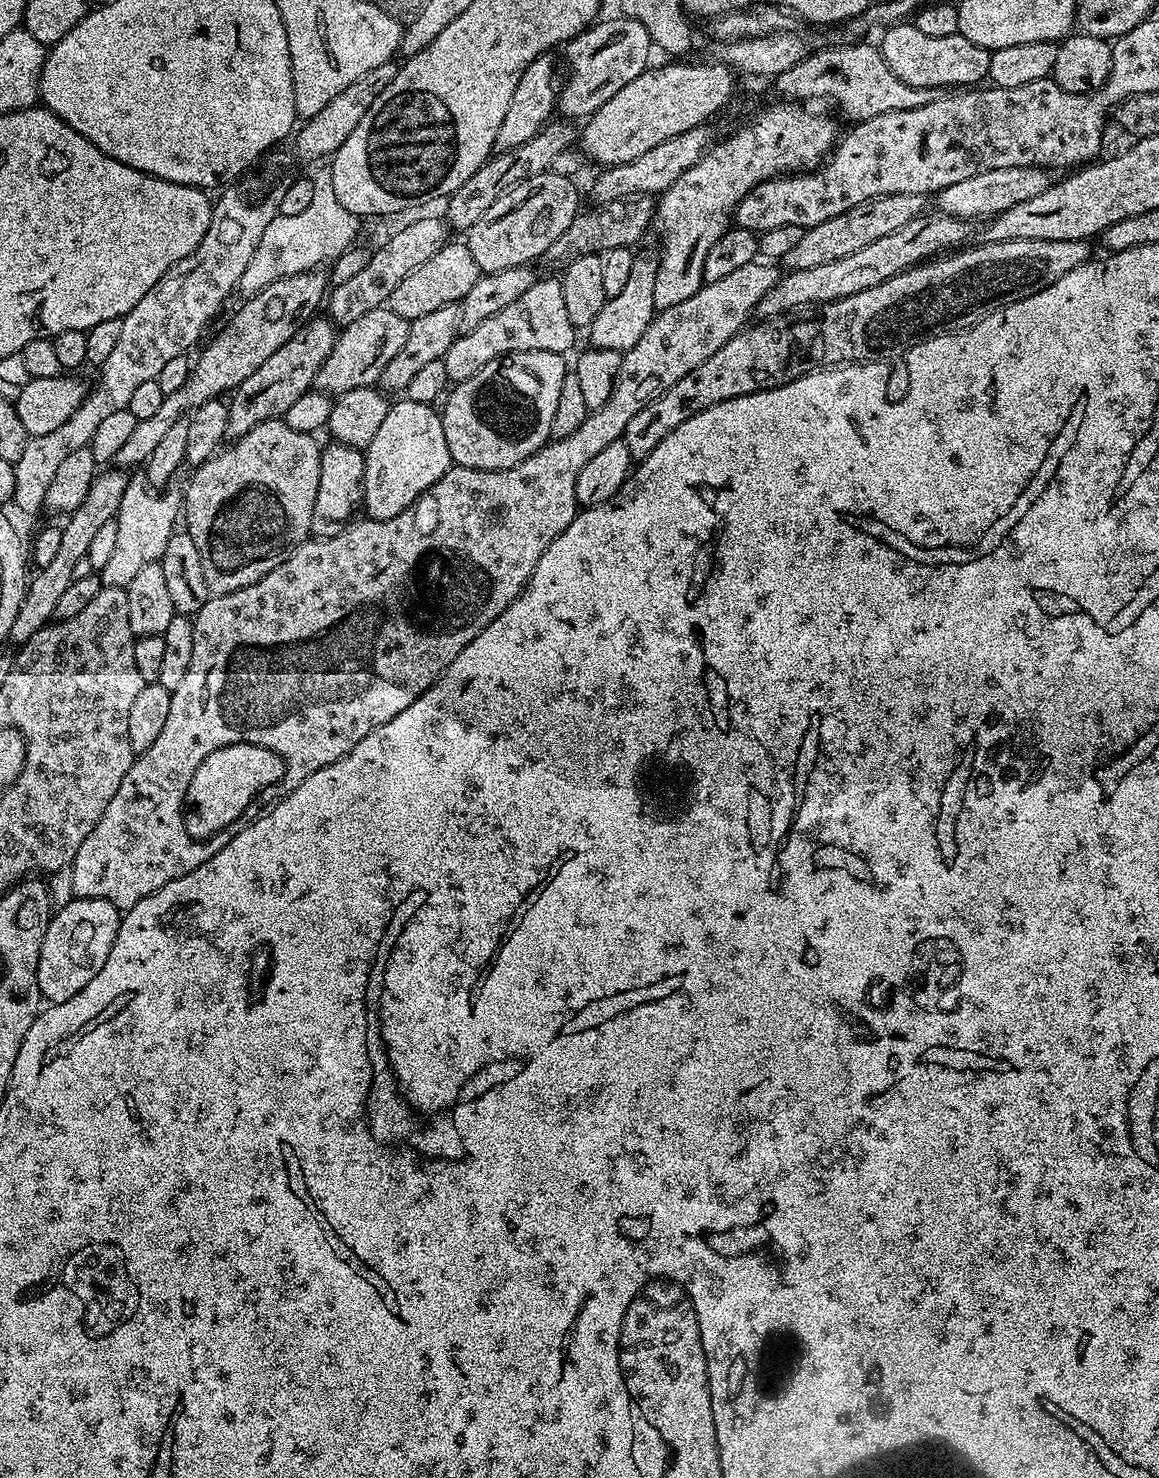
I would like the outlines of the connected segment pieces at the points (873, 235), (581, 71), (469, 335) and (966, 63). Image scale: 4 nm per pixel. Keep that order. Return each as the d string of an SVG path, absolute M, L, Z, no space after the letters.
M890 194L862 202L846 210L846 214L838 214L838 218L830 218L826 222L818 222L818 226L805 228L798 246L785 254L783 267L794 272L811 270L813 266L826 266L826 262L846 258L846 254L854 254L854 250L862 250L862 246L870 246L870 242L878 242L878 238L886 238L886 234L894 234L894 230L906 226L906 222L925 211L924 203L925 197L910 194Z
M621 14L615 16L613 20L601 19L566 45L568 81L565 84L563 81L558 88L558 112L569 121L583 121L597 112L603 104L610 102L610 98L614 98L614 94L618 94L618 90L622 90L622 86L634 82L634 78L649 67L648 55L654 52L650 34L641 22Z
M538 278L522 298L518 298L506 310L498 310L498 314L490 314L486 322L474 326L474 330L461 332L456 341L446 350L446 374L453 385L466 382L473 374L478 374L486 362L494 362L500 356L511 352L526 350L550 350L568 354L578 336L578 330L570 322L570 314L566 314L566 301L562 298L562 286L559 279L544 280Z
M899 22L883 29L881 36L884 37L878 40L878 47L882 58L886 58L886 66L890 66L906 86L960 90L988 80L992 52L982 46L974 46L974 42L962 35L930 38L922 34L915 23Z

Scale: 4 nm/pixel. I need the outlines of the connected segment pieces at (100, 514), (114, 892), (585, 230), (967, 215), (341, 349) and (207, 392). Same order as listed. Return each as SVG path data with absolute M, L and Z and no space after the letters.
M101 471L96 479L92 481L90 490L82 502L67 517L61 527L61 541L59 549L55 552L55 557L47 563L45 568L36 572L37 576L27 581L24 600L20 604L18 614L8 631L8 640L13 645L19 646L25 644L39 628L44 627L56 616L56 607L58 606L58 597L70 586L73 580L74 565L84 556L87 556L90 550L90 542L94 538L97 530L102 530L106 522L116 519L116 511L119 510L119 503L122 502L123 491L126 490L129 477L120 472Z
M753 262L746 266L738 266L738 270L726 274L726 278L722 278L718 282L705 283L693 296L686 298L686 302L678 302L678 306L659 309L650 322L650 326L646 326L646 334L642 334L642 338L638 338L636 345L629 352L624 353L622 370L618 370L614 390L610 394L610 398L606 398L606 406L589 411L586 422L582 422L582 426L578 426L578 430L574 430L574 434L561 440L549 439L548 443L543 444L537 452L530 454L530 458L509 468L503 468L500 472L453 466L448 469L446 475L438 478L438 482L431 484L410 507L402 510L402 514L389 520L363 518L364 520L358 521L359 519L357 519L336 530L341 530L341 532L336 532L333 536L326 537L325 540L309 538L298 546L298 550L294 550L294 554L290 554L290 558L286 558L286 562L282 562L282 566L274 566L274 570L270 570L270 574L266 574L258 582L254 582L250 586L242 586L238 590L227 592L221 596L209 595L202 610L198 610L192 620L194 650L190 654L190 666L187 668L185 676L182 677L182 683L172 689L170 714L166 718L166 723L162 725L158 739L154 741L154 746L150 746L150 750L139 753L133 759L126 778L122 778L122 786L118 786L118 794L114 794L114 798L110 798L110 806L106 806L106 814L100 819L98 826L94 826L94 830L90 830L90 834L86 834L86 842L82 842L82 846L78 846L78 854L71 862L73 897L82 900L102 898L121 910L133 908L138 902L142 902L142 898L162 890L162 886L166 886L166 882L174 882L174 878L182 878L186 874L190 874L190 870L198 870L198 866L202 866L202 862L206 862L214 854L218 854L218 850L222 850L222 846L226 846L226 842L230 842L230 838L234 835L231 827L214 833L208 840L195 840L187 833L184 821L185 800L187 790L190 789L191 778L194 777L198 766L201 766L212 751L234 743L254 743L258 746L268 747L287 763L286 784L289 789L294 789L302 782L306 782L306 778L310 778L310 774L314 774L318 770L338 762L338 758L350 754L350 750L354 750L354 746L358 746L358 742L362 742L362 738L366 738L366 734L370 734L370 730L378 730L378 726L390 722L390 718L398 718L398 714L402 714L402 710L406 710L406 706L410 706L410 702L418 699L447 670L450 662L454 662L454 658L458 658L458 654L462 654L462 650L466 650L466 646L470 646L470 642L474 642L474 638L478 638L478 634L482 634L482 630L486 630L486 626L490 626L490 622L494 622L498 618L498 614L502 614L502 610L509 608L524 591L525 584L532 577L534 566L538 566L538 558L542 558L542 554L546 554L550 542L554 542L554 538L558 538L558 534L562 534L562 530L566 530L566 526L570 526L570 522L577 514L578 505L574 494L574 482L578 482L578 470L582 470L582 466L586 466L586 462L590 462L590 458L594 458L594 454L598 454L604 447L610 446L610 442L621 439L630 418L634 418L634 414L638 414L638 410L642 410L642 406L650 406L650 402L654 402L654 398L658 398L666 390L670 390L670 386L674 386L674 382L678 382L678 378L686 378L686 374L690 374L690 370L694 370L694 366L702 366L702 362L706 362L706 358L710 358L710 354L722 350L722 346L726 346L726 342L730 338L734 338L737 332L749 323L748 315L759 309L762 298L781 280L781 277L781 269L775 263Z
M630 196L627 200L612 200L609 204L592 206L592 209L577 212L574 222L566 226L566 231L555 240L549 248L544 251L543 263L557 264L563 266L574 262L574 258L583 256L599 256L615 248L632 248L644 236L644 231L649 231L654 220L654 200L651 196Z
M1010 166L998 170L986 170L974 174L974 178L966 178L962 182L954 182L954 186L946 186L935 193L934 200L941 213L946 216L959 216L969 222L975 221L975 216L991 218L1002 210L1010 210L1010 206L1018 206L1018 202L1026 202L1042 194L1050 183L1049 173L1042 168L1030 166Z
M387 306L370 310L370 314L362 314L354 322L343 325L339 329L334 350L316 375L315 387L321 392L339 394L346 390L371 388L379 381L382 370L386 370L390 358L406 346L409 321L402 319Z
M313 270L270 282L260 292L247 297L243 301L245 304L229 318L228 325L194 360L183 386L177 392L167 393L162 407L152 417L136 421L134 434L130 434L122 450L118 450L115 463L143 465L174 422L185 419L192 409L202 406L202 402L223 397L246 382L246 378L250 378L250 374L254 374L254 370L258 370L274 350L290 342L292 335L321 311L329 288L329 273Z

